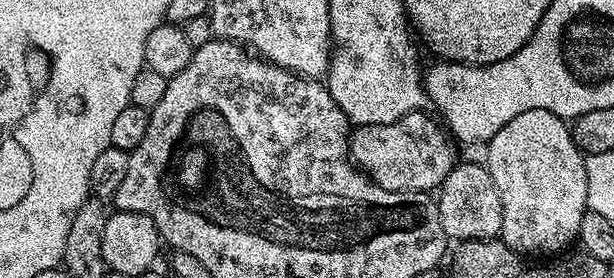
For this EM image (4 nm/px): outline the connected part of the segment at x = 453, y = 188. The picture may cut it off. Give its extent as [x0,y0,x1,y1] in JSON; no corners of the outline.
[435,163,503,242]

